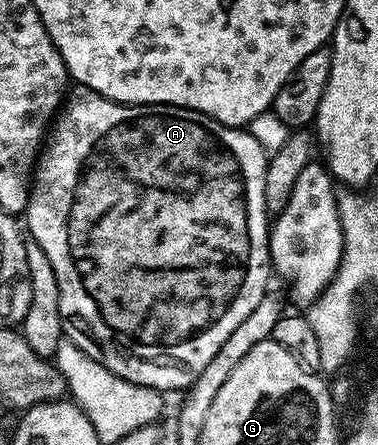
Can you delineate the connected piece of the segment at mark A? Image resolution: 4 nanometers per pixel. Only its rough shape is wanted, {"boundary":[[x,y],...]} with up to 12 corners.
{"boundary":[[74,85],[27,233],[61,332],[184,391],[267,297],[248,129]]}

